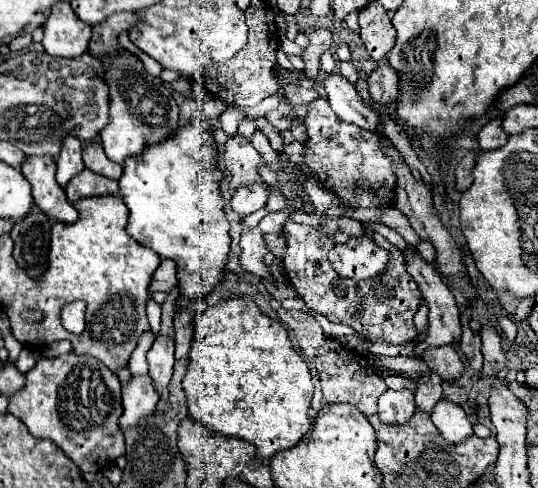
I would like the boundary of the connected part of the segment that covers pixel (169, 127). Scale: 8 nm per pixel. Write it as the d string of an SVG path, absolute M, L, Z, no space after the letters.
M127 50L117 54L117 58L103 58L101 68L105 68L103 78L111 94L111 122L101 132L101 142L111 162L123 164L133 156L141 156L149 144L165 142L175 134L179 128L179 106L173 100L169 84L149 76L143 64Z

